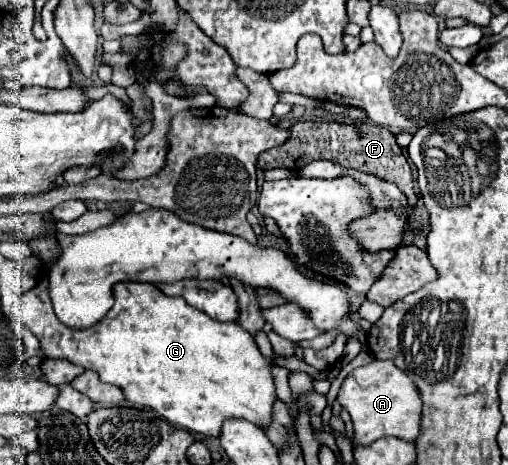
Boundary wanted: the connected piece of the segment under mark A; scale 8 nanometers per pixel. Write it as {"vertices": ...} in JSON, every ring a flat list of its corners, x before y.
{"vertices":[[374,360,350,372,338,392,338,402,348,410,354,424,354,442,368,446,386,436,414,442,420,436,422,398,416,384,394,366,392,360]]}

